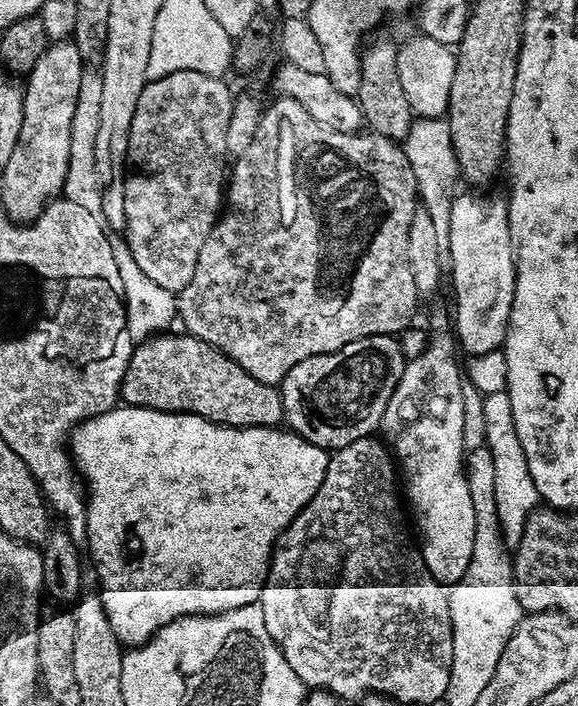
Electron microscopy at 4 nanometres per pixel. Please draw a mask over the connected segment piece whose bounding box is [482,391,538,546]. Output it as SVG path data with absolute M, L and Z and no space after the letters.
M507 391L484 396L484 438L494 458L494 500L497 502L500 533L508 546L514 546L522 538L528 513L538 506L538 497L534 478L530 476L530 466L518 442L518 430L514 430L514 414L510 410L510 398Z

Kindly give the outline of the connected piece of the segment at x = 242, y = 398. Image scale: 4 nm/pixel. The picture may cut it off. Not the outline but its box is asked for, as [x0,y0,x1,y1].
[120,330,284,428]

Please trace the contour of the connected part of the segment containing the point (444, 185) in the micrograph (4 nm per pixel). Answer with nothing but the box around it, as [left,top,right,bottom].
[402,119,460,265]

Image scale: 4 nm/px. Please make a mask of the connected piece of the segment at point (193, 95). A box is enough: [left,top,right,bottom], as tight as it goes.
[123,70,234,294]

